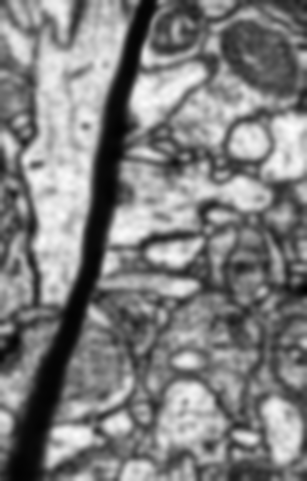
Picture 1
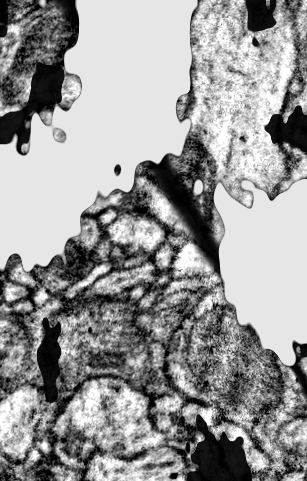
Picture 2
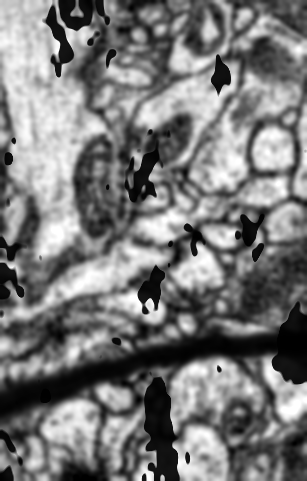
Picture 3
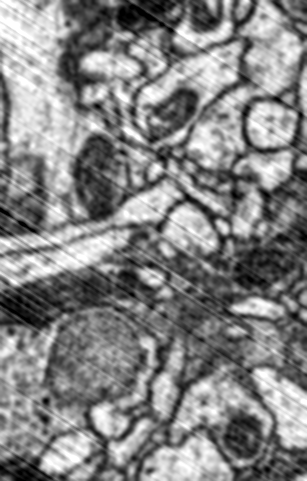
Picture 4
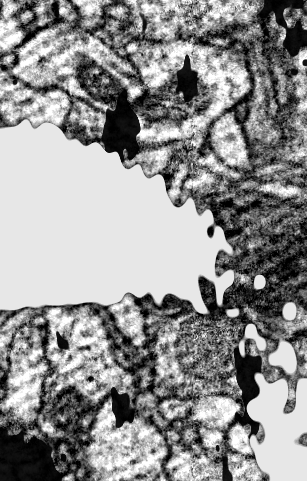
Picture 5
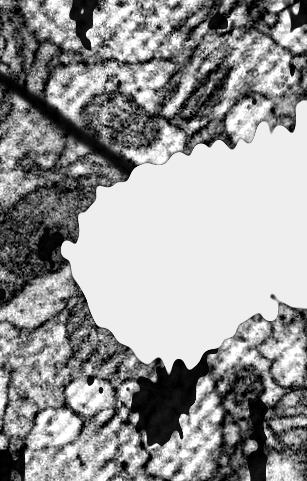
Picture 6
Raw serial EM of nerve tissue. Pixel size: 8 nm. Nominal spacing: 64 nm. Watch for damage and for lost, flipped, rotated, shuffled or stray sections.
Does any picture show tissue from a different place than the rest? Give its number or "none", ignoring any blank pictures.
none

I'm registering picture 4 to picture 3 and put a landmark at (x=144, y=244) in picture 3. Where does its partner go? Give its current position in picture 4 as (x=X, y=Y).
(x=140, y=220)

